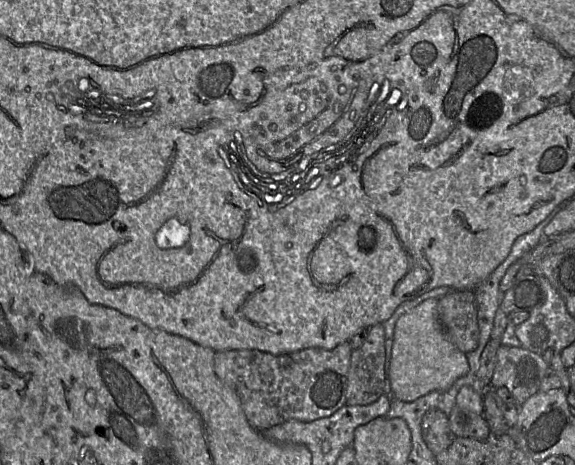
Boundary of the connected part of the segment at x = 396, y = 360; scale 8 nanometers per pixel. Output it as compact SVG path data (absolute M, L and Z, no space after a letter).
M430 298L396 321L393 336L391 358L389 362L389 385L393 398L403 402L412 402L437 390L447 390L453 383L468 374L469 364L465 353L461 352L445 336L438 319L438 299Z

